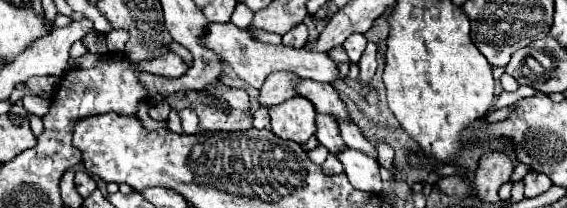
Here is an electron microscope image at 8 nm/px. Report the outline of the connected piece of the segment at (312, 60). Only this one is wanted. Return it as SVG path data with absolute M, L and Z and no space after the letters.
M209 23L207 31L203 33L203 45L207 49L215 51L223 63L233 67L233 71L255 89L259 89L263 85L265 77L273 71L293 71L303 79L313 79L313 81L321 81L321 83L343 81L343 77L339 75L337 63L327 53L259 43L259 39L255 39L249 29L239 29L233 23Z

